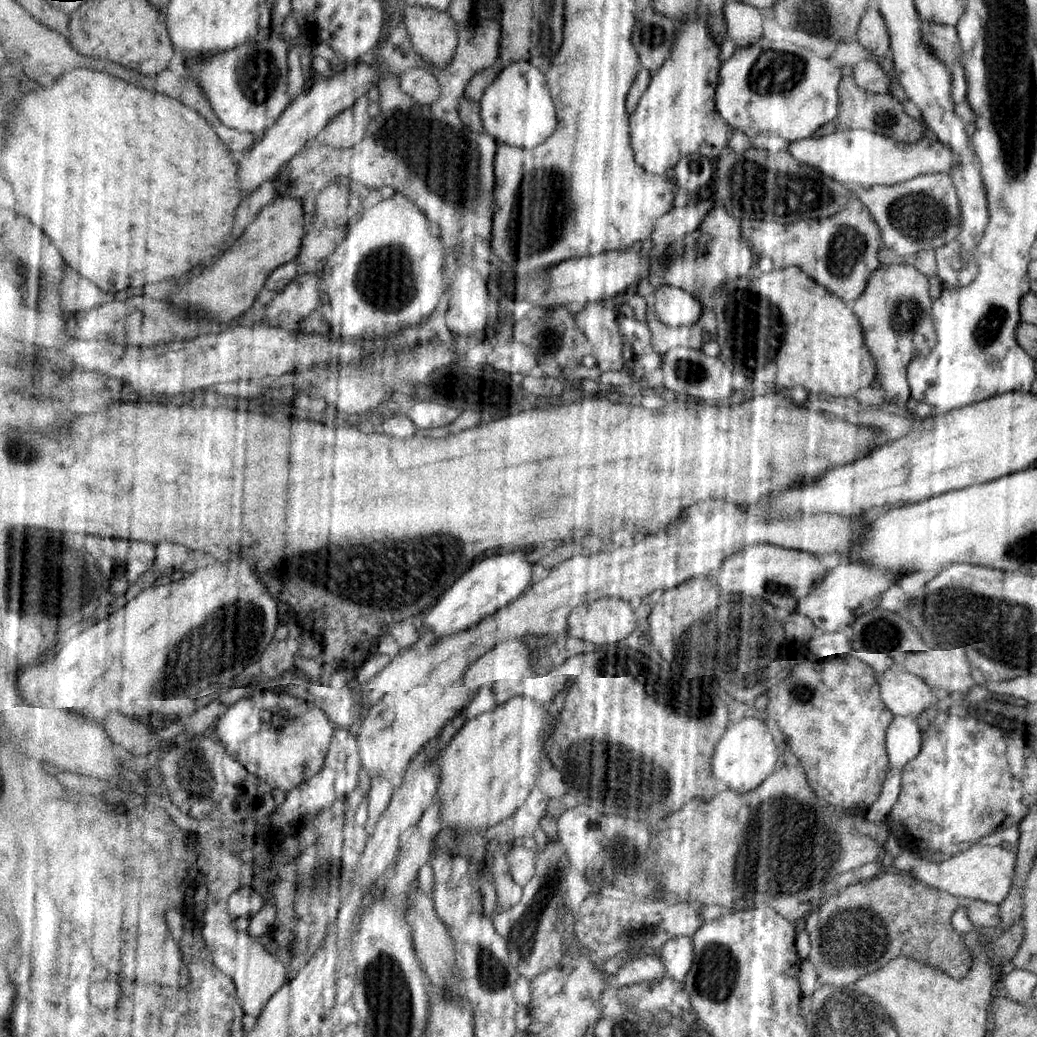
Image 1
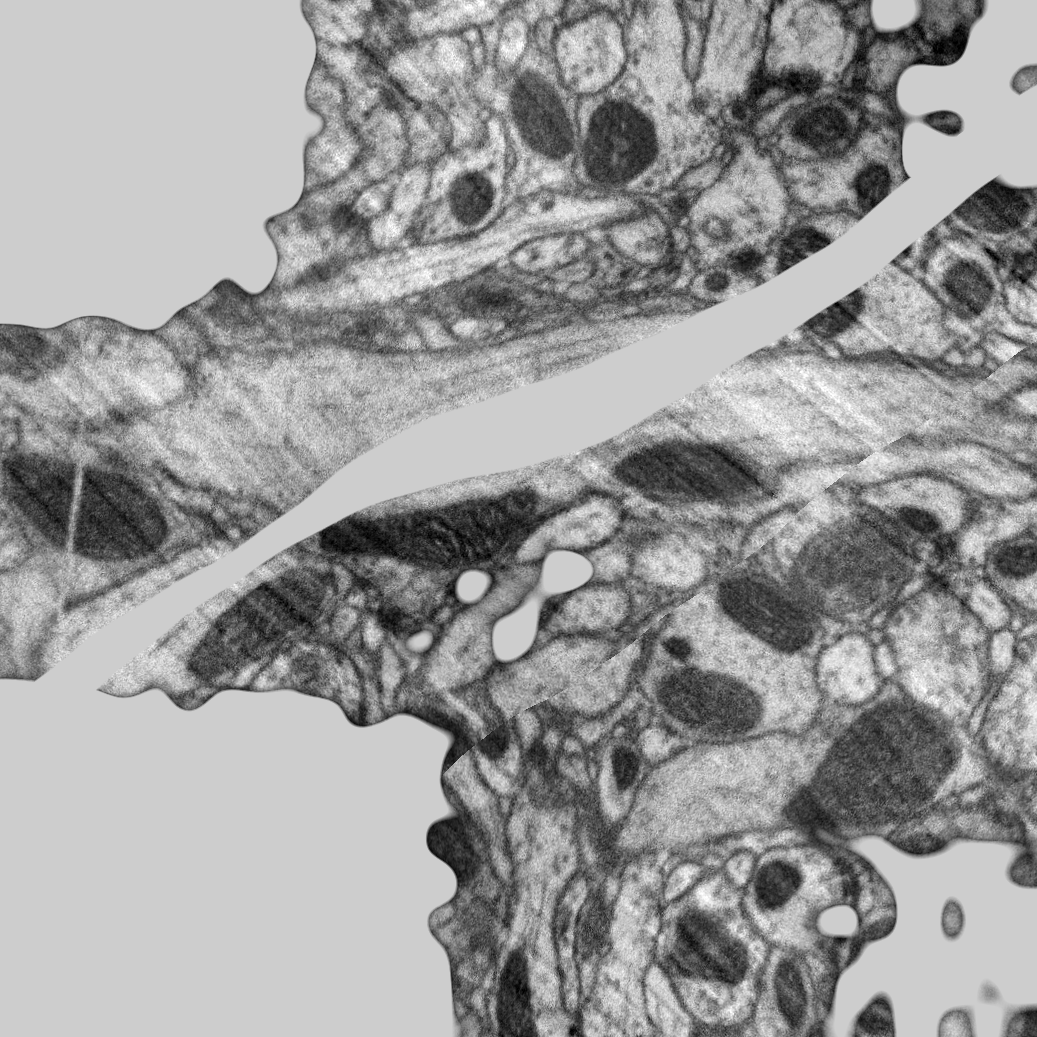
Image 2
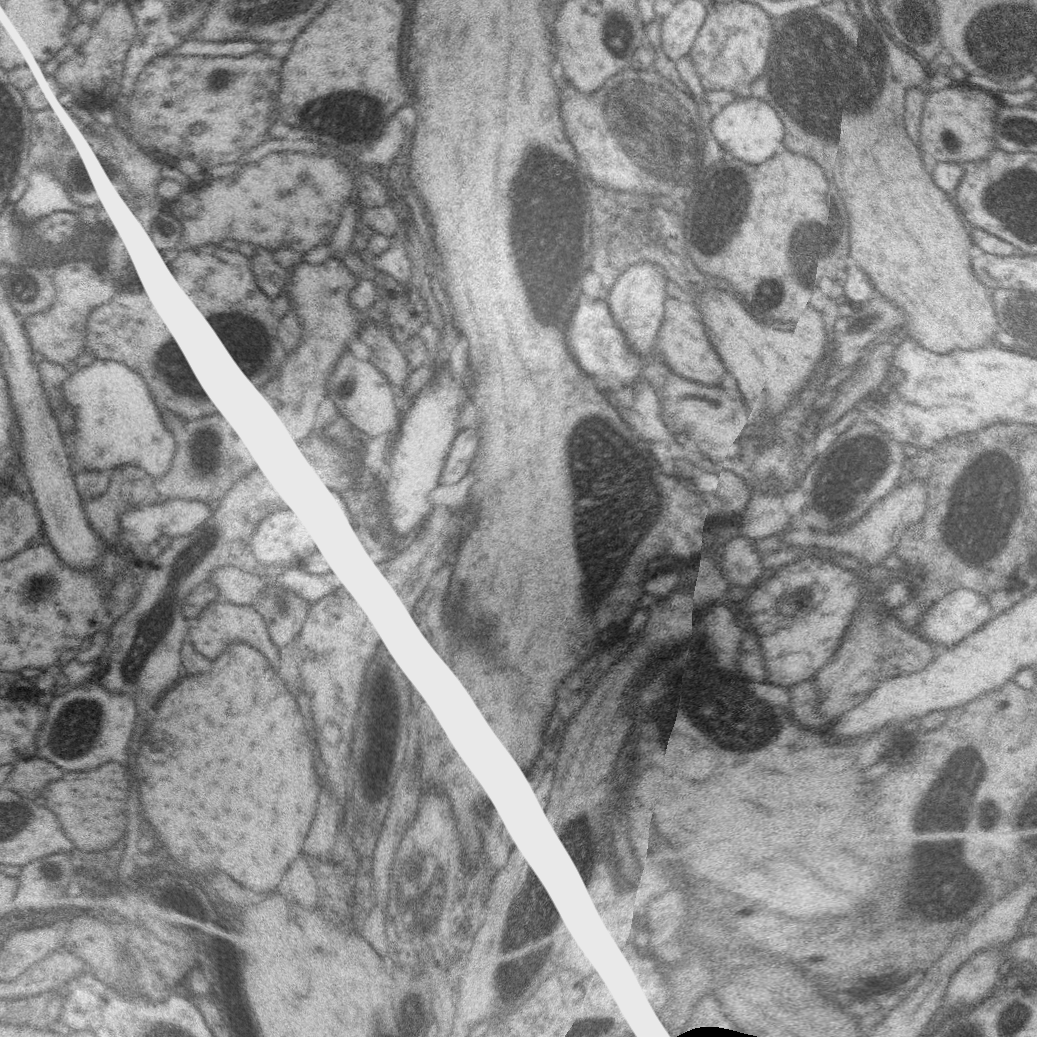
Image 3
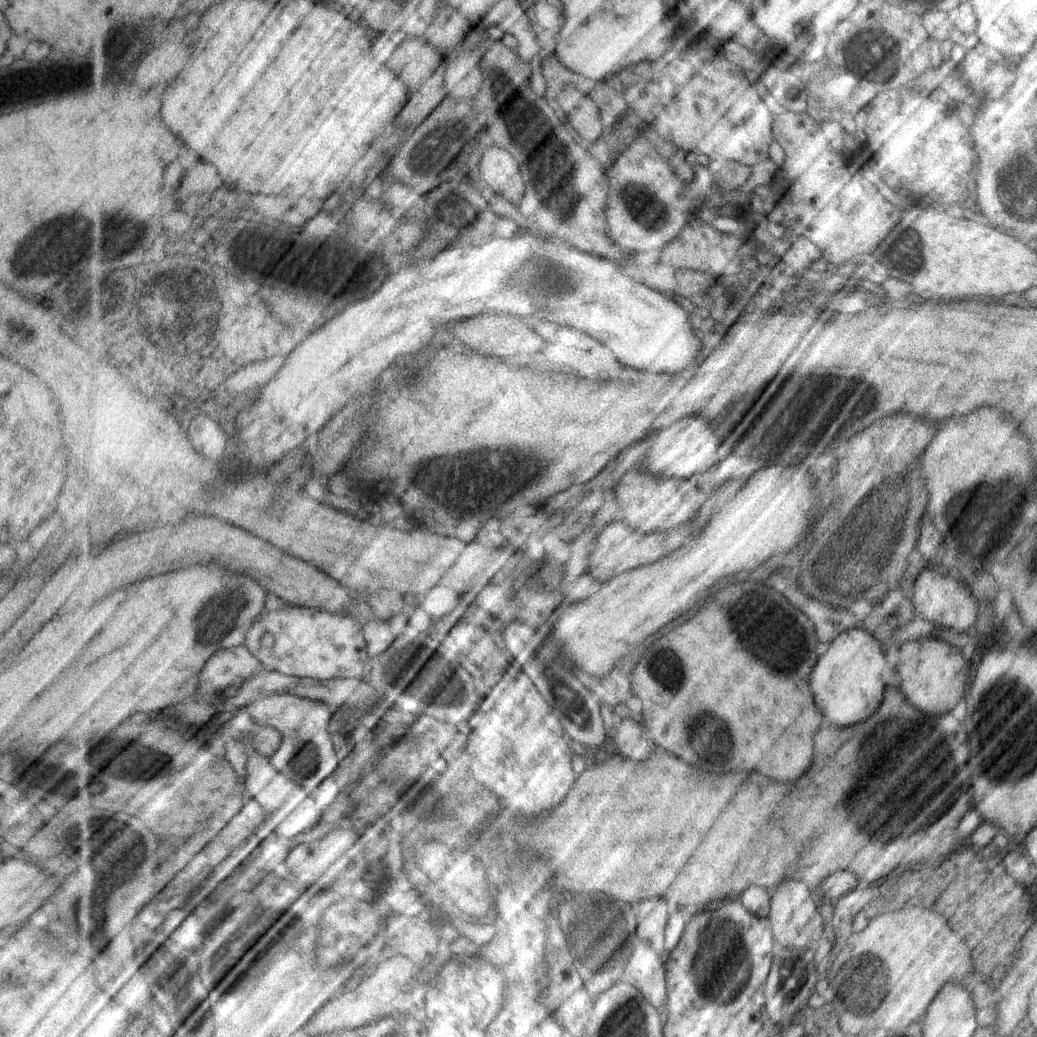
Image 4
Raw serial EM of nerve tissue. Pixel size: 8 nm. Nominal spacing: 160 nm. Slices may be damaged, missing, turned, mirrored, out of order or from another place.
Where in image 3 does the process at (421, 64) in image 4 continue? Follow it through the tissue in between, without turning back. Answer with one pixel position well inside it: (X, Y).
(219, 622)

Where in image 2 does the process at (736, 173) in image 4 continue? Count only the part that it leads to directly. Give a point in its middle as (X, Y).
(702, 177)

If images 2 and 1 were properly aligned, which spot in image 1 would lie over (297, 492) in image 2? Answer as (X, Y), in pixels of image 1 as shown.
(245, 548)

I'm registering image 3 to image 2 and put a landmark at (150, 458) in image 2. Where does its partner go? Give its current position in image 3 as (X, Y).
(490, 879)

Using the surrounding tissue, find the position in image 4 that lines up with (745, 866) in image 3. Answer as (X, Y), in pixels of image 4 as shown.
(61, 648)

